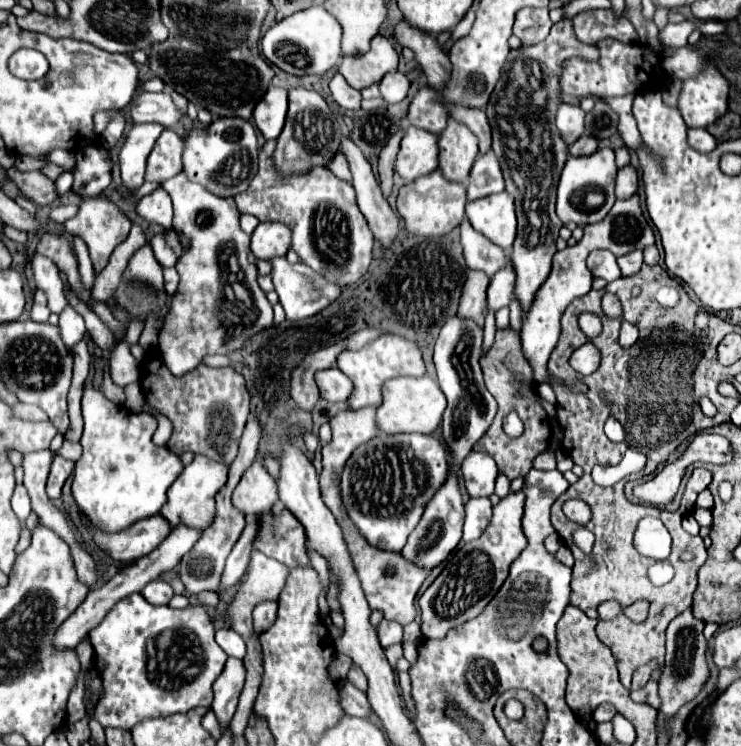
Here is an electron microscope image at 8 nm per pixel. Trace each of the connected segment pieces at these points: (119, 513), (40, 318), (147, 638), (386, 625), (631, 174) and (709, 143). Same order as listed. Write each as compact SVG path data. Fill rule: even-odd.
M93 377L85 381L85 391L83 391L83 455L75 463L75 477L73 477L73 497L81 509L81 513L89 519L89 523L103 531L103 533L119 533L133 523L153 517L161 511L165 503L165 493L171 487L171 483L179 477L183 471L183 463L175 453L171 453L167 447L157 447L153 443L153 433L157 429L157 419L147 415L147 413L133 413L123 405L111 403L101 391L93 387Z
M35 291L35 301L33 301L33 307L31 307L31 319L37 321L37 323L45 323L47 317L49 317L47 299L45 299L45 295Z
M139 593L121 599L109 615L89 633L95 649L95 669L103 681L103 697L95 705L93 717L103 727L133 729L145 717L167 717L195 707L209 707L213 701L213 681L221 675L227 653L215 643L213 623L203 605L171 609L169 605L151 605Z
M381 621L379 625L379 643L381 647L389 647L403 641L403 627L393 621Z
M631 165L619 169L617 181L615 181L615 197L617 199L629 199L637 191L637 187L639 187L637 171Z
M689 129L689 145L693 145L695 149L713 149L717 141L705 129Z

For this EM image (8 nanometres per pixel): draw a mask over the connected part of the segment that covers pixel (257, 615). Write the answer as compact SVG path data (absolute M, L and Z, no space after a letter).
M263 601L253 609L253 627L257 633L263 633L273 625L277 617L277 601Z

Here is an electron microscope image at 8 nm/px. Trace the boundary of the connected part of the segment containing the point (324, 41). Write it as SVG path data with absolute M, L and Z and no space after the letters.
M309 7L275 23L261 39L261 51L269 63L277 65L289 75L323 75L331 67L337 67L343 59L341 33L343 29L339 21L327 13L325 7Z

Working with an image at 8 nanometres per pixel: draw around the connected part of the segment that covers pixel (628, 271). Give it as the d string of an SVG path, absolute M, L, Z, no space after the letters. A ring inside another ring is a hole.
M635 251L635 253L619 257L619 267L621 267L623 275L635 275L635 273L639 273L641 265L643 265L643 253L641 251Z

